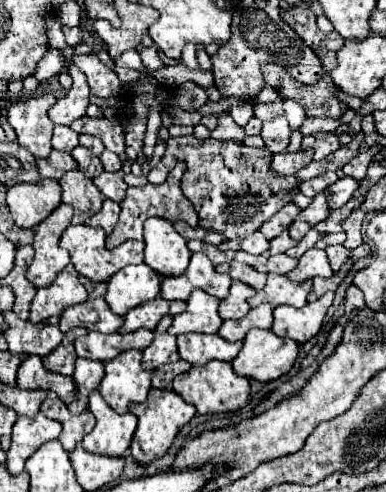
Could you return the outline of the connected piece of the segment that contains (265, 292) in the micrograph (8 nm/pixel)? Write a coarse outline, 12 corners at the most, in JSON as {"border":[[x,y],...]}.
{"border":[[269,274],[265,288],[249,306],[267,302],[301,308],[311,280],[295,284],[287,276]]}

